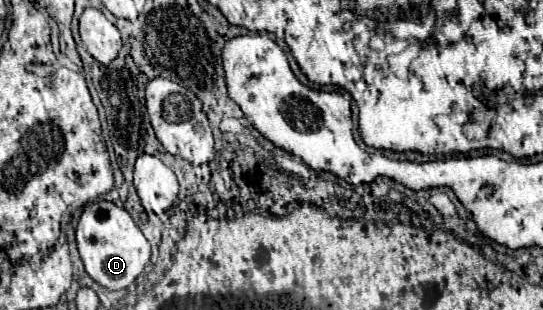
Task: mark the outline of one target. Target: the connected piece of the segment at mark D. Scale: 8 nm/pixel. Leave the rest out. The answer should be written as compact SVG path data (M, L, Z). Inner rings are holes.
M96 201L84 207L84 213L76 227L78 253L84 261L86 273L102 287L118 291L134 283L150 261L150 243L134 223L130 213L116 207L112 201Z

